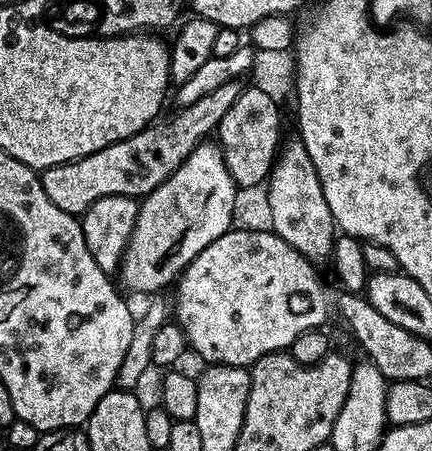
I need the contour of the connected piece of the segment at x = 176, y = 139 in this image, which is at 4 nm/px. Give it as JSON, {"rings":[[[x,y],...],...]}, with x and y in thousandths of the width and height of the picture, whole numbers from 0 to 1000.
{"rings":[[[558,180],[509,186],[481,213],[454,222],[454,231],[419,237],[405,262],[387,271],[359,268],[336,288],[315,293],[287,310],[264,315],[250,328],[231,328],[231,337],[213,337],[174,359],[150,359],[137,368],[113,368],[95,379],[93,392],[102,426],[111,426],[111,443],[130,452],[148,470],[188,479],[222,443],[241,435],[296,435],[319,439],[352,428],[426,355],[502,290],[509,266],[528,251],[528,239],[546,231],[560,211],[565,191]]]}

